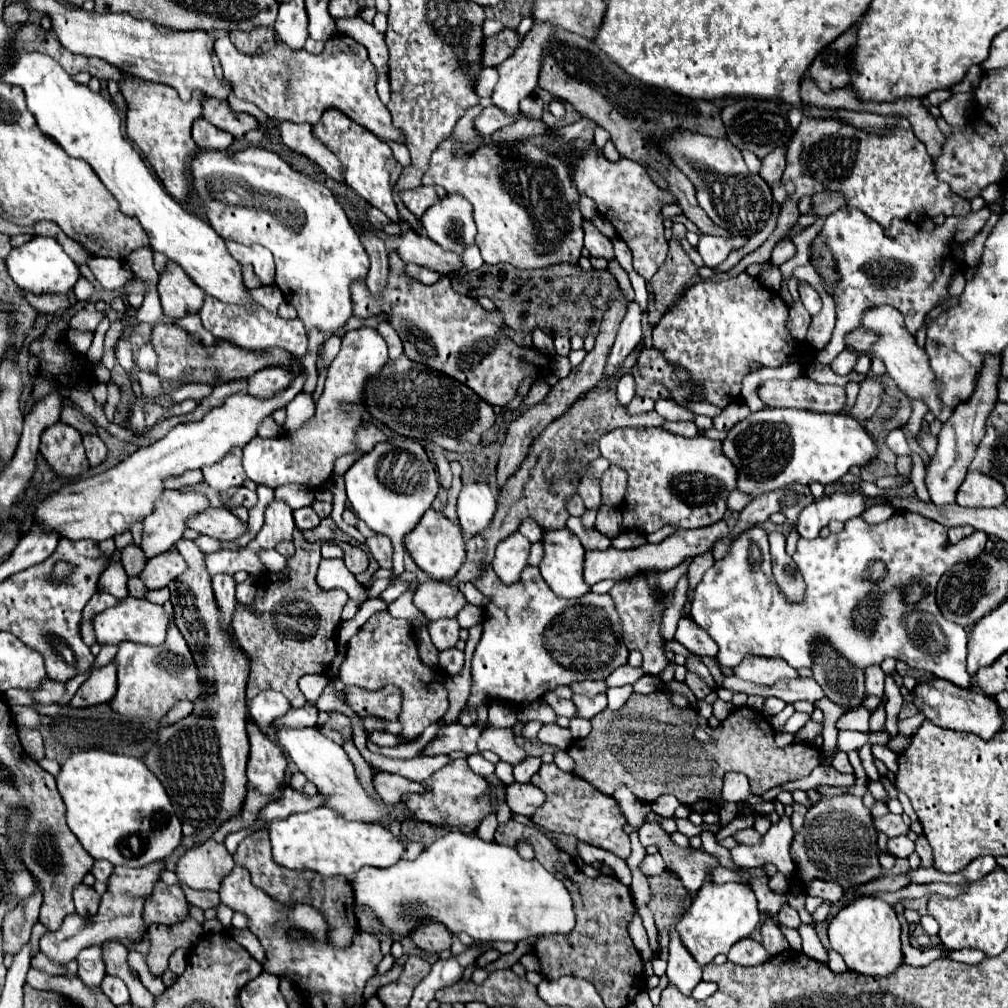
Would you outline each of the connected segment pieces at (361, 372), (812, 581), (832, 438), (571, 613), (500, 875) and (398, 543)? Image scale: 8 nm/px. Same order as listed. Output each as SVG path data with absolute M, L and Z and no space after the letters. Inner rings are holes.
M361 327L347 331L343 335L341 351L327 371L325 389L317 401L313 417L309 417L295 433L281 433L273 439L255 437L251 445L243 447L243 467L247 477L257 485L271 489L289 483L307 485L311 489L327 485L333 475L335 461L343 455L359 451L357 431L363 427L363 417L369 415L363 393L371 375L377 375L387 361L387 343L379 337L379 333L375 333L375 329Z
M897 511L891 519L877 525L869 525L863 517L855 517L845 521L841 533L831 533L825 539L799 539L793 561L799 565L807 589L801 601L789 601L773 579L768 534L756 525L735 541L731 553L723 557L723 561L715 561L703 575L693 595L691 617L717 641L717 663L723 667L733 669L747 655L757 655L781 657L795 669L811 669L815 647L829 645L861 671L871 665L881 665L885 657L895 657L913 669L929 671L959 687L971 687L971 677L965 669L967 633L961 625L943 617L935 601L935 589L947 569L955 563L975 559L985 549L985 541L987 535L975 531L967 539L959 541L959 545L953 545L951 551L947 529L933 519L911 511ZM909 585L919 585L923 591L923 597L917 603L905 601L905 589Z
M777 407L751 413L735 425L723 439L723 453L737 469L737 491L755 499L793 483L837 483L853 465L867 465L877 449L867 429L849 415Z
M537 567L523 571L521 581L515 585L503 585L499 577L495 577L495 571L487 569L481 575L481 581L475 581L475 587L489 595L491 603L485 607L483 635L473 653L471 695L465 711L459 717L461 725L469 727L477 723L477 709L489 707L493 701L507 701L513 707L527 707L547 691L553 691L557 685L569 685L585 679L599 681L627 663L629 651L623 645L619 615L615 613L609 595L587 593L587 597L579 597L575 601L555 597Z
M449 831L437 837L431 847L427 847L415 861L401 859L391 867L363 867L353 879L355 903L363 909L371 909L381 925L387 927L393 941L409 937L417 923L431 919L447 925L453 933L467 933L475 941L521 941L527 937L537 937L543 933L569 933L575 925L573 901L565 885L553 877L537 859L523 859L515 847L487 843L477 835L465 835L461 831Z
M385 441L375 449L359 457L353 467L345 473L347 499L359 519L367 523L375 533L387 535L393 541L393 575L403 573L403 537L411 533L421 521L423 513L431 507L439 491L439 481L427 451L417 441Z

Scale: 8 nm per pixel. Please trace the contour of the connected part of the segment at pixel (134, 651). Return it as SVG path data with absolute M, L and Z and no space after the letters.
M171 621L167 639L161 645L139 645L127 641L119 643L115 665L119 687L109 705L125 717L163 717L177 701L193 701L195 697L199 697L199 693L203 693L203 687L197 685L199 681L191 651L175 621Z

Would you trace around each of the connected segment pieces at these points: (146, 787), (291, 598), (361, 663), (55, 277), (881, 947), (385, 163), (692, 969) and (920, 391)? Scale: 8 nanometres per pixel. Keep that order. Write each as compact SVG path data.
M91 749L71 755L57 777L57 789L67 805L67 825L93 859L107 859L113 865L145 867L173 853L181 843L181 821L177 819L171 799L161 781L151 773L143 759L117 755L103 749Z
M297 529L295 545L297 551L287 561L287 569L259 577L255 601L249 607L237 605L233 613L233 631L235 637L239 637L241 649L251 659L247 699L253 699L265 689L275 689L281 691L293 707L299 707L305 705L305 695L297 687L299 677L307 673L327 673L337 653L337 627L347 603L347 593L323 591L317 587L315 571L322 559L321 543L303 541Z
M387 611L375 613L347 645L347 657L341 665L339 679L345 685L357 685L367 691L379 691L387 685L395 685L401 691L401 733L405 743L417 739L429 725L437 723L448 710L447 675L421 661L417 651L417 639L407 619L393 619Z
M33 237L29 243L15 247L7 261L7 271L11 275L11 279L15 281L15 285L23 291L35 293L35 295L43 295L43 293L63 293L67 295L77 279L79 279L79 267L71 261L71 257L63 251L63 247L59 245L59 241L55 241L53 237Z
M859 897L843 907L829 923L829 941L851 971L863 975L891 975L901 963L901 925L889 903L879 897Z
M335 109L325 113L323 121L319 121L319 125L315 125L313 135L325 147L329 147L335 153L335 157L341 161L341 165L345 167L345 183L357 195L361 195L367 203L381 209L393 223L399 223L401 217L399 217L395 201L391 197L391 189L393 189L395 181L399 179L403 167L395 161L389 145L385 141L381 141L379 137L375 137L369 129L363 129L361 125L355 125L355 121L351 121L349 117L343 117L343 113L335 113Z
M685 895L679 911L671 923L671 941L669 941L669 965L667 965L667 979L669 983L673 983L681 993L691 995L693 987L701 981L701 965L695 963L695 959L691 957L691 953L687 951L687 947L681 943L681 937L677 933L677 923L683 919L683 915L689 911L691 907L691 897Z
M875 305L875 307L871 307L871 309L867 309L867 311L863 313L861 327L877 335L875 343L871 345L871 355L873 355L873 357L879 357L879 359L885 363L889 377L891 377L911 399L923 399L923 401L929 405L929 409L933 411L935 419L939 419L941 423L945 423L945 421L951 417L953 411L947 409L947 405L943 405L943 403L937 399L935 385L933 385L933 377L931 377L931 369L929 369L929 359L927 359L925 351L917 347L915 337L913 337L911 333L907 333L905 323L903 323L903 315L901 315L895 307L891 307L891 305Z

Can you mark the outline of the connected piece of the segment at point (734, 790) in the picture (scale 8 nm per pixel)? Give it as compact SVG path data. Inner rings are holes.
M729 772L724 777L723 797L728 802L753 803L753 795L750 791L750 783L747 777L742 773Z

